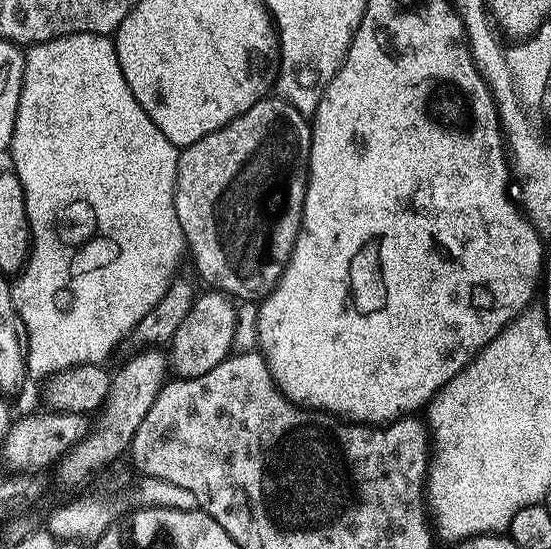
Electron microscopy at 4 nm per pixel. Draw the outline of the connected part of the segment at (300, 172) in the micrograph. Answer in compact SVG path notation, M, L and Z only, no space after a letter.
M277 96L261 98L248 112L244 112L236 120L232 120L224 128L196 140L196 144L181 147L178 156L178 167L174 177L174 203L176 216L180 220L180 228L186 237L186 248L189 257L194 257L194 266L198 274L207 282L207 287L221 292L234 300L261 300L273 290L282 275L282 270L288 264L290 254L298 239L298 229L302 227L302 209L306 195L306 179L310 177L310 131L311 123L307 115L296 112L292 104L288 104Z

